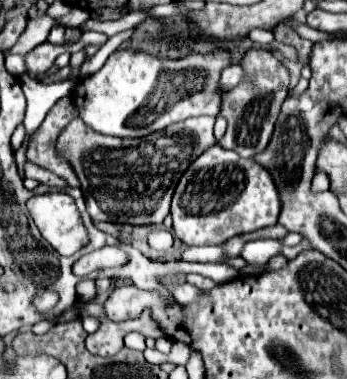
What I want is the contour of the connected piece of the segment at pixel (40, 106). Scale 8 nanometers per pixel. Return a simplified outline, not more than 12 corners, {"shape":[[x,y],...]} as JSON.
{"shape":[[30,76],[20,84],[27,102],[23,124],[31,136],[49,108],[77,80],[55,84]]}

